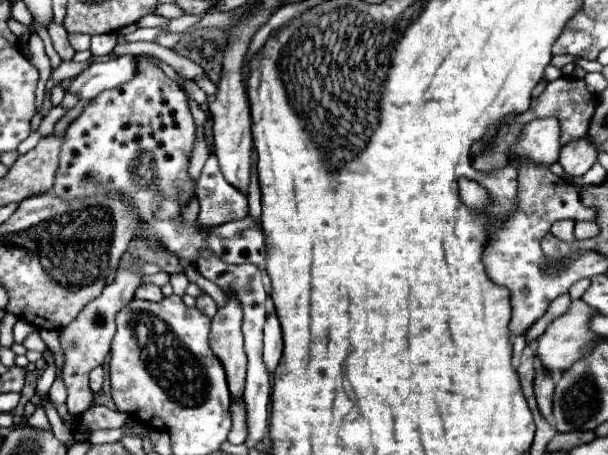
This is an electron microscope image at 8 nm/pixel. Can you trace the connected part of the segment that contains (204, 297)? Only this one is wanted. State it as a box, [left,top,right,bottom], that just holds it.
[197,292,217,318]

